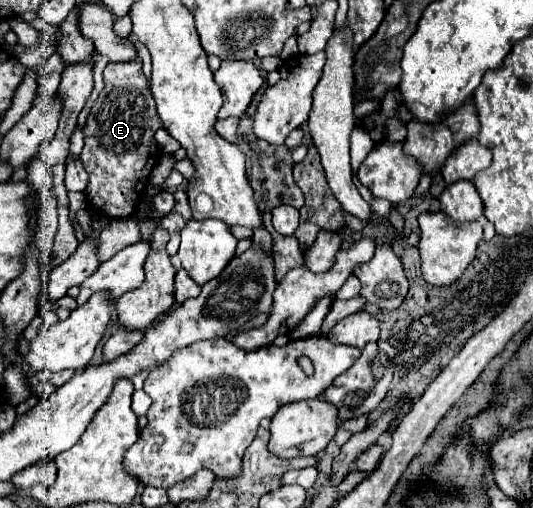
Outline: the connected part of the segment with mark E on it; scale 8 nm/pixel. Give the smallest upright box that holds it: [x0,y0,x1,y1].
[80,61,160,219]

